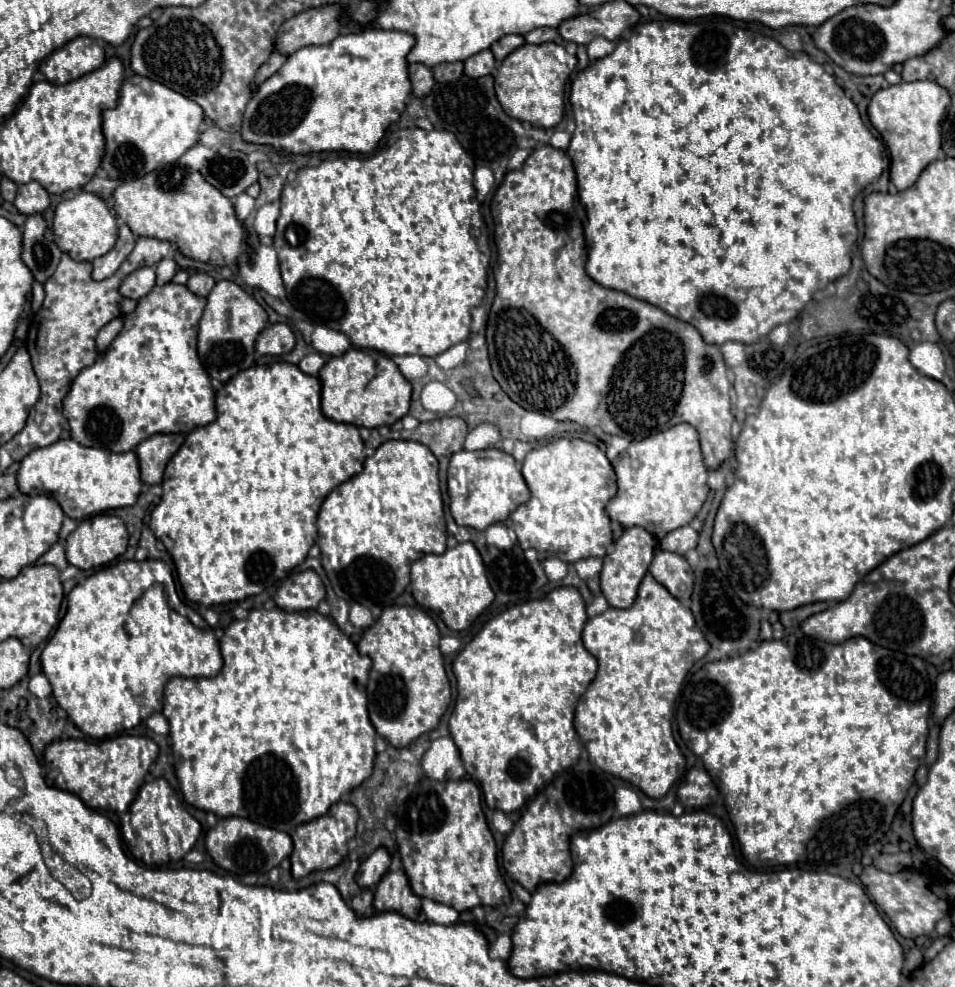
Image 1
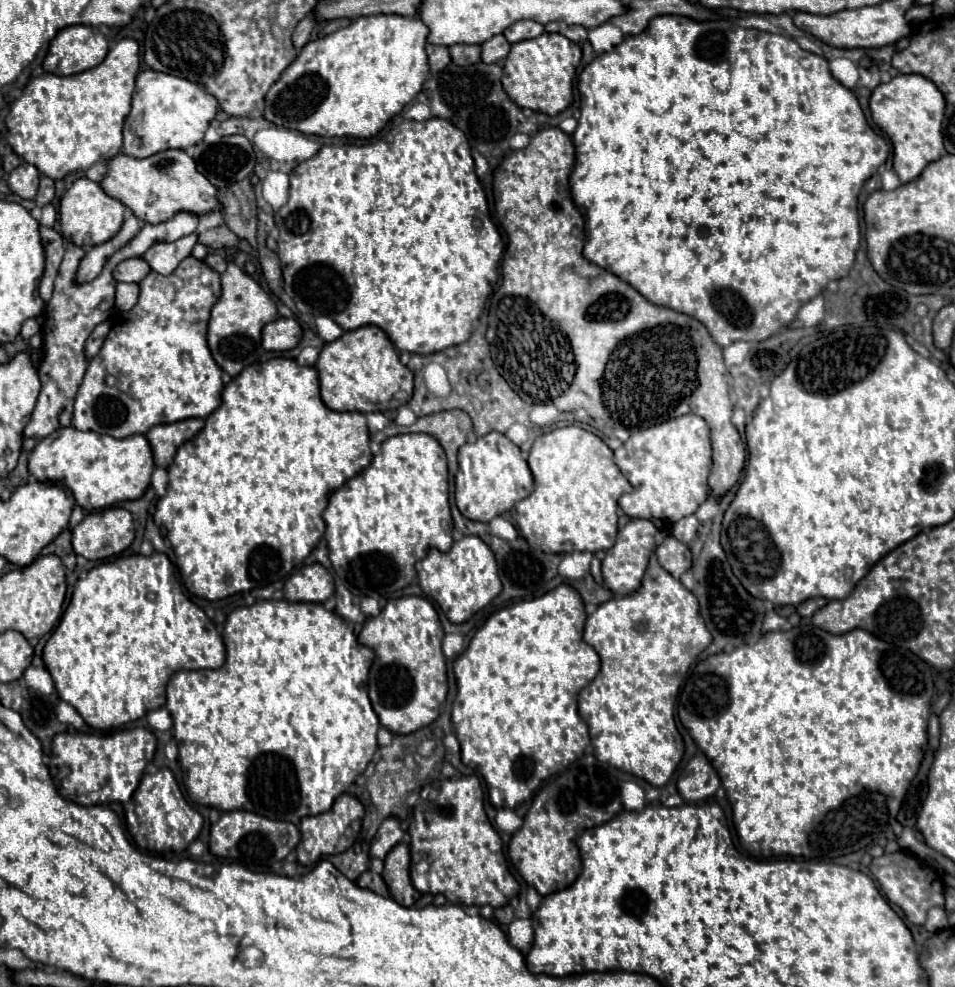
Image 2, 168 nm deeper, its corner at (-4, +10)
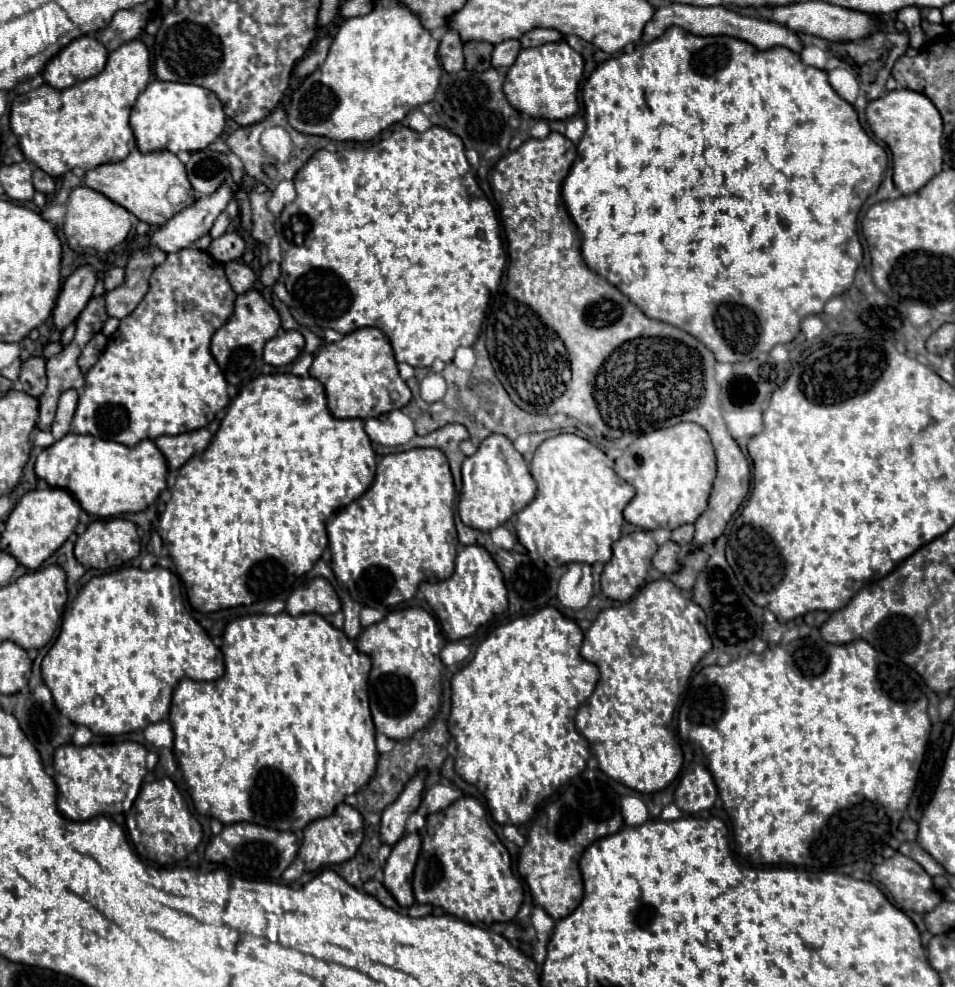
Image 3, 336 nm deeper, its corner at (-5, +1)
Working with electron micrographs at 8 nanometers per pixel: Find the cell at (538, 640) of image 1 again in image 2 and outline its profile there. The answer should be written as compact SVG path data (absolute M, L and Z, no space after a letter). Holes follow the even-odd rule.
M561 583L537 599L519 601L493 613L453 663L457 697L451 721L461 743L461 759L483 775L495 809L513 809L532 798L543 779L583 757L589 745L587 725L577 713L577 695L599 673L599 655L583 641L585 619L587 613L579 591Z

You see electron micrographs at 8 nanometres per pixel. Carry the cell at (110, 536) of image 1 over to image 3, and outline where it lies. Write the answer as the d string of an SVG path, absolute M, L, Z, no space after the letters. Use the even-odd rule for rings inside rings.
M124 518L96 520L86 528L86 532L82 536L78 536L74 554L76 554L78 562L84 566L92 566L92 568L100 568L100 570L118 568L140 554L140 538L136 532L136 524L132 524L130 520L124 520Z

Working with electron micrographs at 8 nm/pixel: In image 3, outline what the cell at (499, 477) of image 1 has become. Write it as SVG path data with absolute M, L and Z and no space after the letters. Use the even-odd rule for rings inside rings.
M490 434L482 440L478 452L462 464L462 490L458 514L470 528L490 532L520 512L536 494L536 482L524 462L522 454L502 434Z

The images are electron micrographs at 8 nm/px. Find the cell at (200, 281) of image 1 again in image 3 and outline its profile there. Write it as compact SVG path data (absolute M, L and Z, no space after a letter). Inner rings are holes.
M228 262L224 268L226 268L226 276L230 280L230 286L234 288L236 294L244 294L254 288L256 274L250 266L246 266L242 262Z

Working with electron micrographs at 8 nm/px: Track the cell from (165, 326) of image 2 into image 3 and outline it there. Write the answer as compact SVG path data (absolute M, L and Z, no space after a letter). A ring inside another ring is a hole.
M194 246L190 248L184 248L180 252L174 252L174 254L168 254L166 262L160 264L152 278L150 278L150 290L148 294L142 298L142 302L136 306L136 310L122 318L120 320L120 326L118 330L112 334L112 338L108 340L108 346L104 350L104 354L98 358L98 362L86 372L86 386L78 398L78 408L76 408L76 414L74 414L74 420L72 420L72 432L74 434L90 434L90 436L96 436L96 438L104 438L104 440L114 440L114 442L120 442L120 444L126 444L126 446L134 446L138 444L140 440L154 440L158 436L164 436L164 434L182 434L182 432L192 432L192 430L198 430L198 428L204 428L208 426L218 412L222 412L228 404L230 404L230 396L226 392L228 384L224 380L224 374L220 372L214 356L210 354L210 338L212 334L224 326L228 322L228 318L232 316L232 308L234 308L234 300L236 300L236 292L232 290L228 278L226 278L226 272L224 272L224 264L212 260L212 256L204 250L198 250Z

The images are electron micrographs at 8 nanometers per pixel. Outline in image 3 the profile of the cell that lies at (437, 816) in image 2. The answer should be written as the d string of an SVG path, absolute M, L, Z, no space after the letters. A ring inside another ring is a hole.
M462 796L454 804L450 804L444 812L428 814L426 826L420 830L420 834L422 834L422 850L412 878L412 890L418 904L440 906L448 914L456 916L458 920L464 920L468 924L484 924L484 926L496 922L510 922L516 916L524 900L522 884L512 874L510 854L506 846L500 842L500 838L496 836L496 832L490 828L487 811L476 798Z

